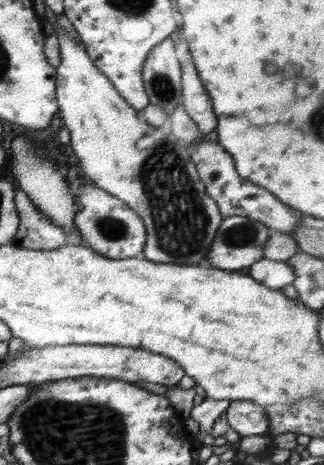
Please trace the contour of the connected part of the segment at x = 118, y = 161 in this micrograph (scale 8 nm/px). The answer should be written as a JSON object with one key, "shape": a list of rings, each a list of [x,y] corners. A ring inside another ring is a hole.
{"shape":[[[60,25],[54,28],[54,32],[59,41],[61,56],[61,64],[56,68],[56,71],[58,72],[58,104],[60,105],[60,116],[66,130],[70,132],[70,142],[74,149],[74,153],[78,158],[79,168],[84,171],[84,175],[86,175],[88,179],[92,180],[94,186],[115,195],[118,199],[127,203],[140,219],[142,219],[146,231],[146,246],[144,246],[142,256],[148,261],[173,263],[174,265],[203,265],[206,260],[206,255],[208,255],[208,251],[210,251],[210,247],[212,247],[214,235],[219,231],[219,225],[224,222],[224,218],[220,214],[216,202],[206,194],[206,186],[204,186],[204,182],[202,182],[200,176],[198,176],[196,166],[191,161],[186,145],[178,140],[167,128],[161,129],[153,127],[144,121],[140,121],[137,116],[138,111],[134,110],[117,93],[117,90],[112,86],[112,83],[108,82],[106,75],[104,75],[100,69],[96,69],[96,65],[92,63],[92,59],[88,57],[88,53],[85,51],[83,45],[78,45],[78,43],[68,35],[68,31],[64,31]],[[144,137],[152,137],[154,141],[152,141],[152,145],[148,145],[146,149],[138,149],[136,145],[138,145],[138,141],[144,139]]]}

